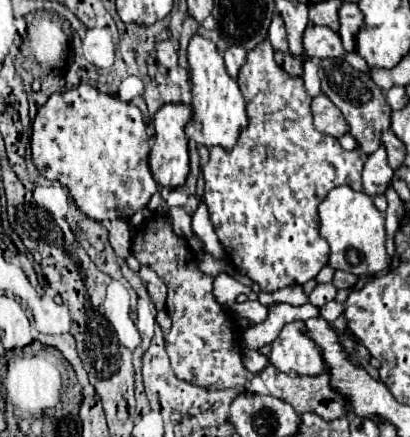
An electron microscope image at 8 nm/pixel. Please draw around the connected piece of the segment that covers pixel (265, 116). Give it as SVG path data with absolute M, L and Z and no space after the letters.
M263 40L259 46L255 46L253 50L247 52L247 60L245 64L241 66L239 70L239 88L245 96L245 102L247 102L247 118L249 118L249 124L247 128L239 134L239 140L237 144L231 148L231 150L225 150L225 148L219 148L214 146L209 149L209 162L203 166L203 178L205 178L205 204L207 204L207 210L209 210L209 216L211 216L211 222L215 226L215 232L219 236L219 242L221 246L225 248L225 252L229 254L231 258L231 264L235 266L237 272L249 276L253 282L259 284L259 288L263 292L275 292L275 290L281 290L281 288L287 288L287 286L303 286L307 280L315 278L319 274L319 270L327 264L327 258L329 258L329 246L327 242L319 236L319 226L317 226L317 206L319 202L329 194L329 190L337 188L337 186L351 186L353 190L363 190L363 182L361 182L361 170L363 170L363 156L359 150L343 150L339 140L333 138L333 136L327 136L327 134L321 134L315 130L313 126L313 116L311 116L311 96L305 92L305 86L301 84L301 80L295 80L291 78L281 66L277 66L277 62L273 60L273 48L271 48L271 42Z

